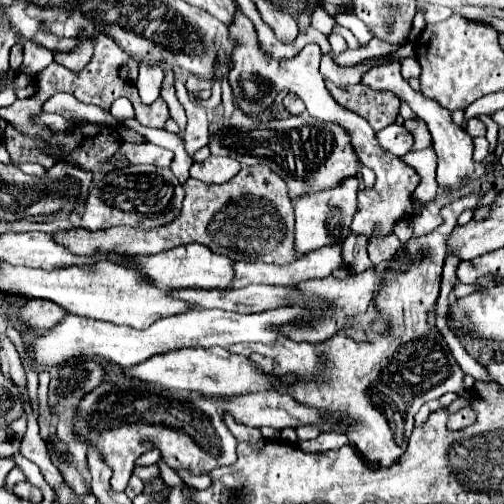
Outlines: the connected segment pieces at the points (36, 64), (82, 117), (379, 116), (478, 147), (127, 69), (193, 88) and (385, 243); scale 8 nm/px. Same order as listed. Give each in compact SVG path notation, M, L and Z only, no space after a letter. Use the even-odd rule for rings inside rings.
M26 43L24 45L24 65L22 65L22 73L26 73L28 77L34 77L44 67L48 67L52 61L54 61L54 55L50 55L50 51L38 47L36 43Z
M58 93L54 97L50 97L44 103L44 111L46 113L56 113L62 115L68 121L88 121L88 123L108 123L112 129L116 129L116 121L110 113L106 113L104 109L100 109L98 105L86 105L80 103L78 99L74 99L72 95L66 93Z
M326 81L326 87L342 107L366 117L374 131L392 125L400 113L400 101L392 93L372 91L364 85L338 87L330 81Z
M477 137L473 139L473 143L473 160L476 163L482 163L482 159L488 157L488 141L485 137Z
M129 59L123 66L121 66L120 76L124 80L134 83L138 77L138 64L133 59Z
M188 77L188 81L186 81L186 89L188 89L188 93L190 95L198 95L200 91L204 91L204 89L210 89L212 87L212 81L204 81L204 79L198 79L198 77Z
M388 235L388 237L368 241L368 253L370 253L372 263L382 263L386 259L392 259L400 247L402 247L402 243L396 235Z

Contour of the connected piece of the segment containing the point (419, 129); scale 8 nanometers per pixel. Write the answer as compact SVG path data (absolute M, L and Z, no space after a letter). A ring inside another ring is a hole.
M416 119L416 121L406 121L404 127L412 133L414 137L414 145L412 145L412 151L420 151L420 149L426 149L432 145L432 137L430 137L430 131L426 129L424 121L422 119Z

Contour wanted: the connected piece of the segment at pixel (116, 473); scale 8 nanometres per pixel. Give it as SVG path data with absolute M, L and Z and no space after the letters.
M102 383L94 391L90 391L80 405L80 417L78 425L74 427L78 437L92 445L104 459L108 467L112 467L112 489L114 491L124 491L130 479L130 471L134 469L134 461L150 449L160 449L162 461L172 467L172 469L188 469L190 473L208 473L214 467L220 465L232 465L236 461L236 439L224 425L214 399L210 397L198 397L198 399L188 399L180 397L174 391L166 389L152 389L152 387L130 387L130 389L120 389L112 383Z

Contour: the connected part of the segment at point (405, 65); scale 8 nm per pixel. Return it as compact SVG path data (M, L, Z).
M406 57L402 63L400 63L400 69L402 69L402 77L404 79L410 79L410 77L418 77L420 75L420 65L416 61L416 57Z

